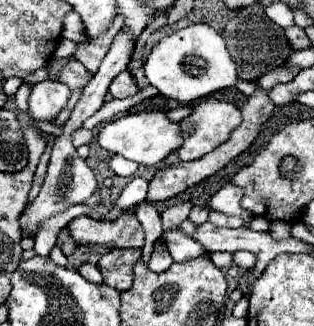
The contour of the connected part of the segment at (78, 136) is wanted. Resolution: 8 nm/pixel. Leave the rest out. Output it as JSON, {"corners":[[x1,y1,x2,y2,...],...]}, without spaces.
{"corners":[[83,127,71,134,71,142,73,142,77,148,79,148,81,144,87,144,87,142,91,142,91,140,93,140,93,132]]}

